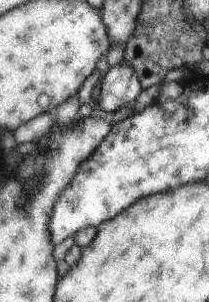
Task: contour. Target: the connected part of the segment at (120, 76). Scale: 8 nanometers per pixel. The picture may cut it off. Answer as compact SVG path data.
M122 60L109 68L100 84L97 84L93 101L104 112L115 113L119 109L124 110L128 104L132 104L141 90L137 74Z

